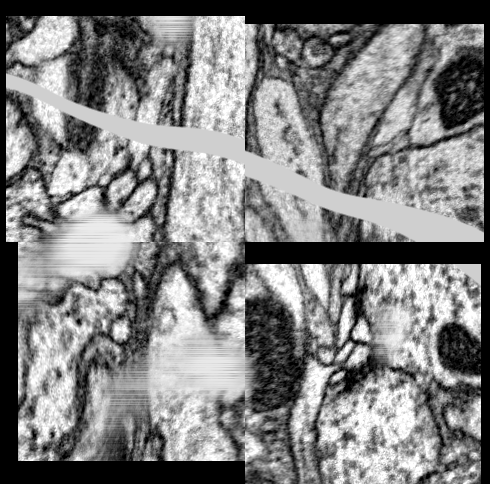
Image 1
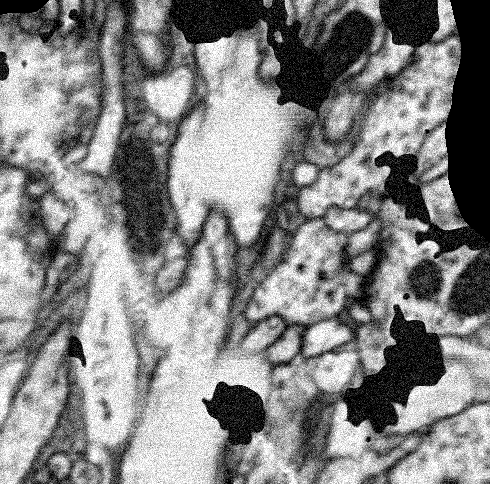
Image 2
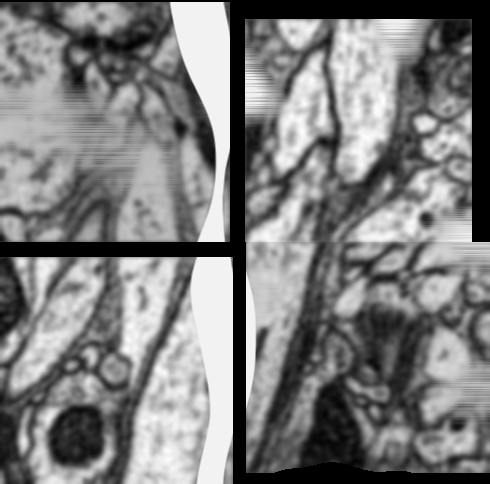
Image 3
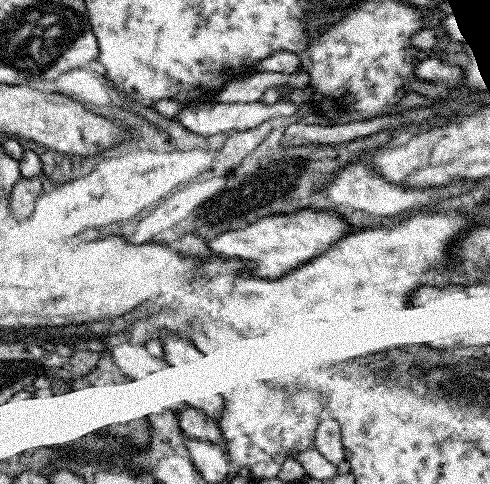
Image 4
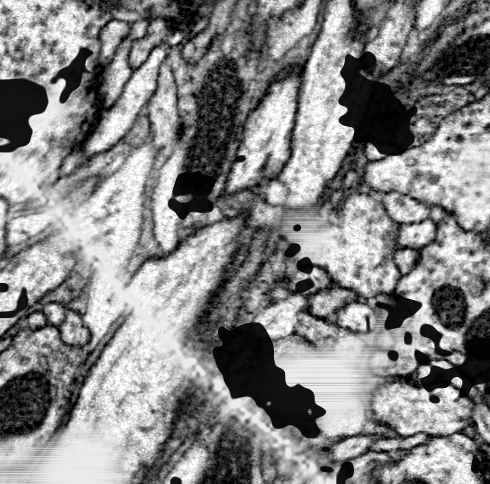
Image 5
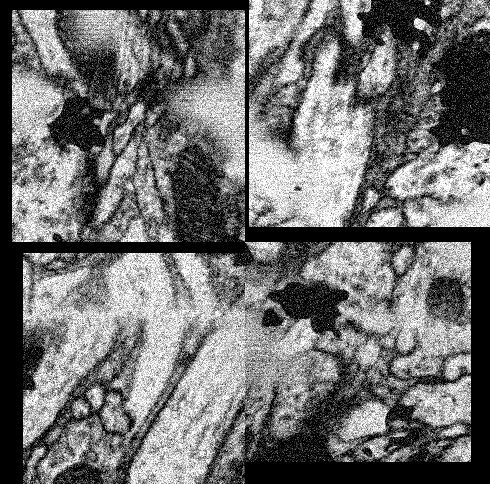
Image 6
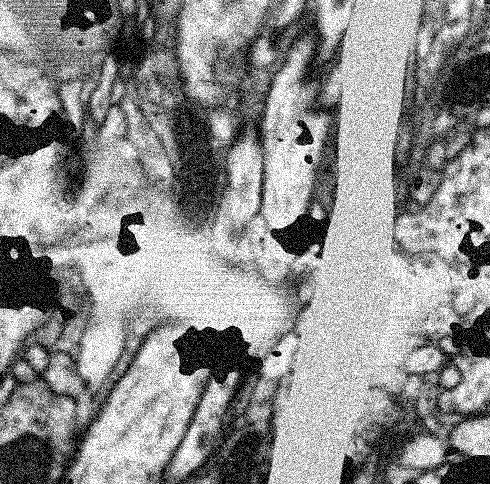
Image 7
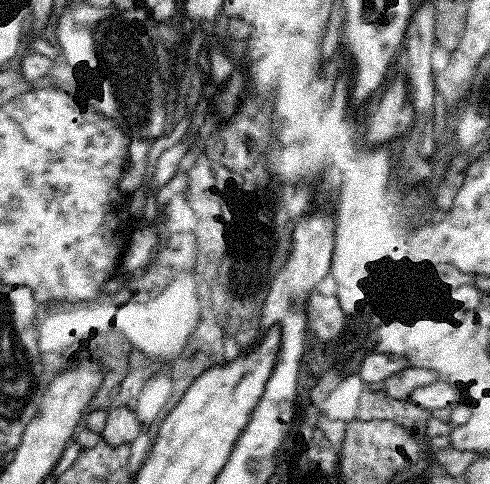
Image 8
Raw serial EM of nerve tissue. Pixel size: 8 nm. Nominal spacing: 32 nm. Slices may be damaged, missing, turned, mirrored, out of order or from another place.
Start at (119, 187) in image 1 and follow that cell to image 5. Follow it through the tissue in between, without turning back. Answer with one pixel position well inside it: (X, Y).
(322, 306)

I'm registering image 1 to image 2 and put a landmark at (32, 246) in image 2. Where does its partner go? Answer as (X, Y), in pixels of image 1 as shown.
(375, 291)

